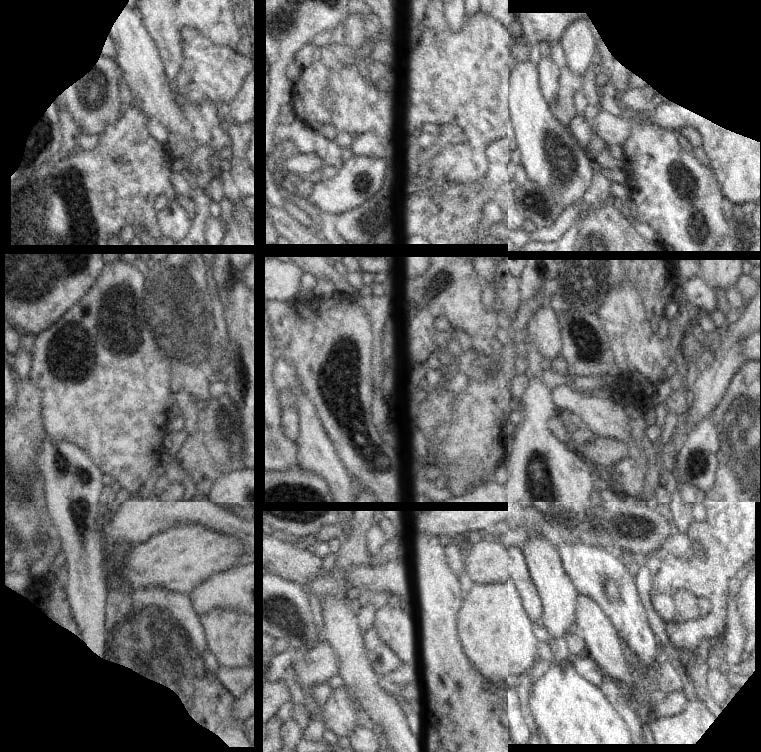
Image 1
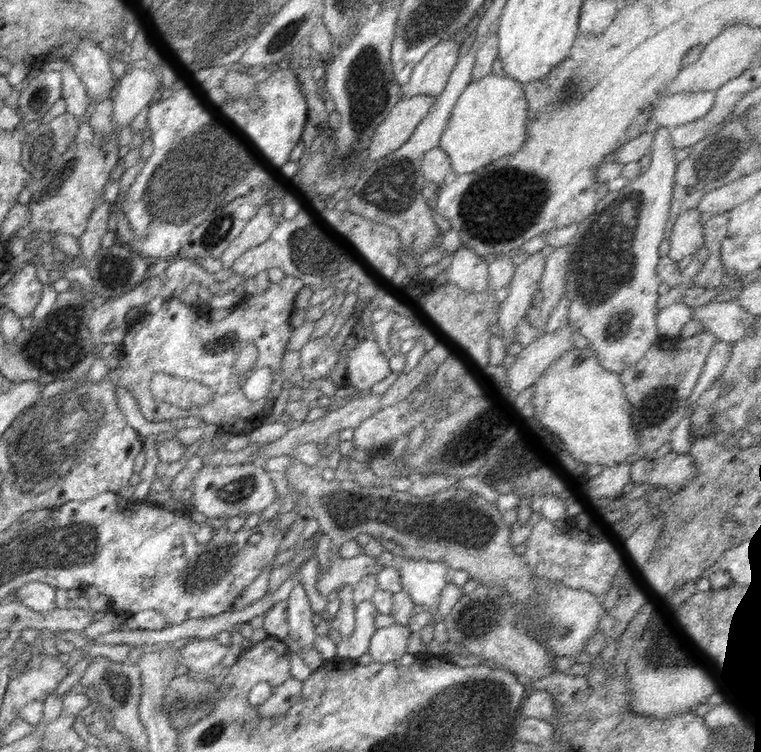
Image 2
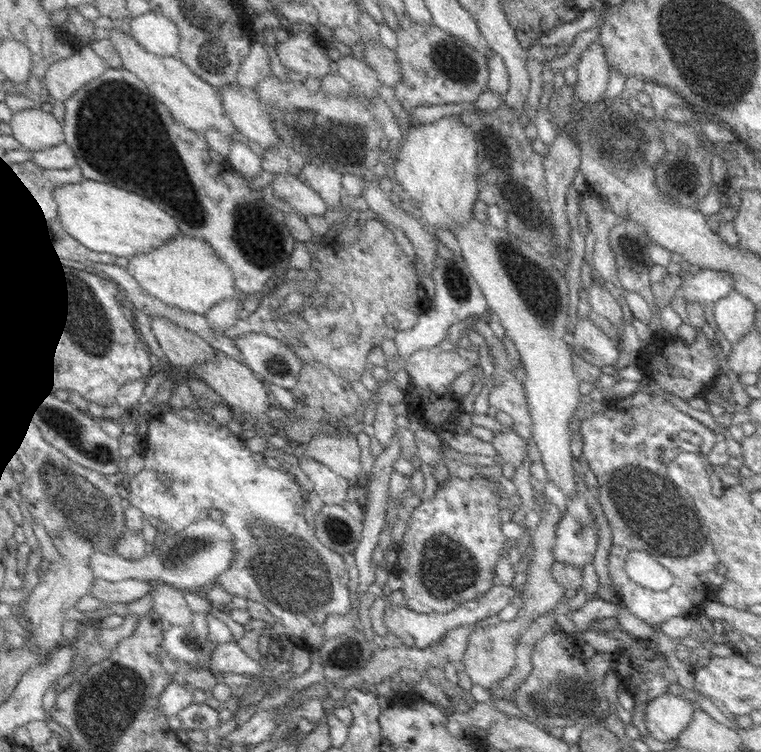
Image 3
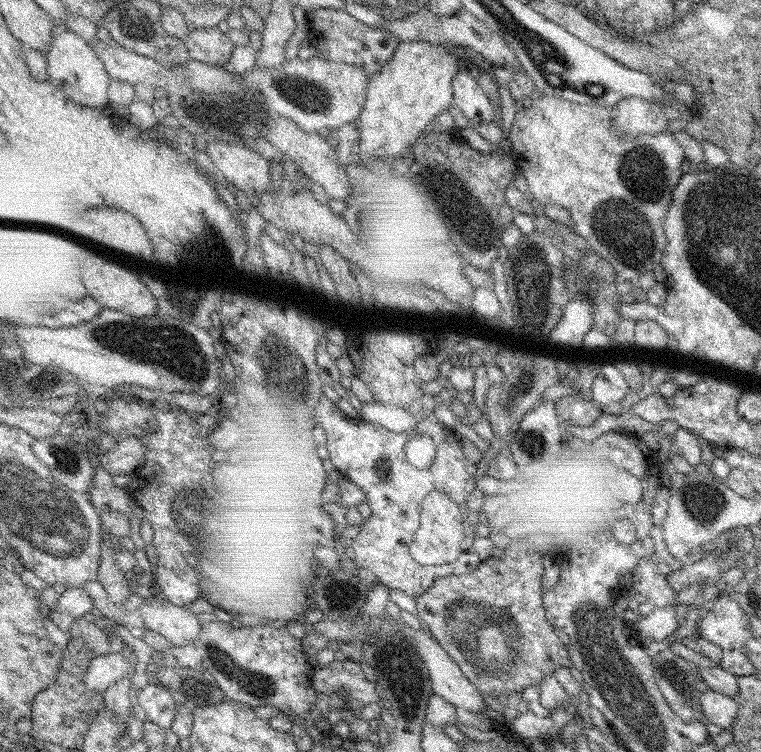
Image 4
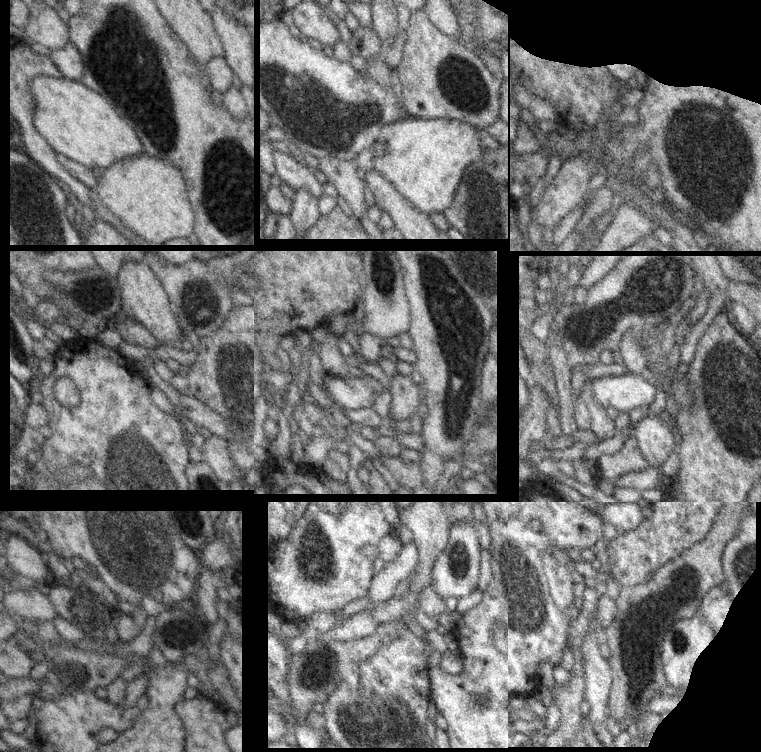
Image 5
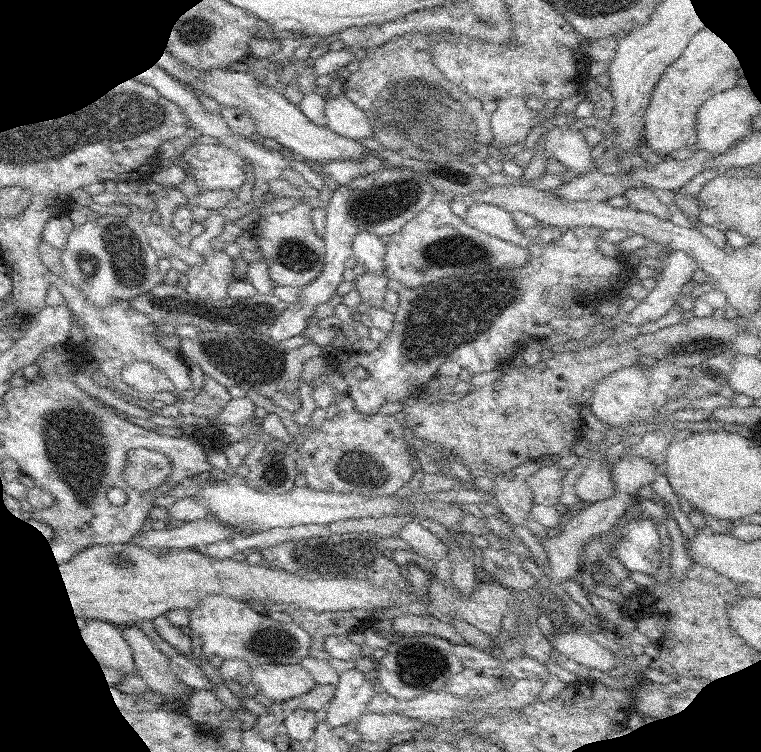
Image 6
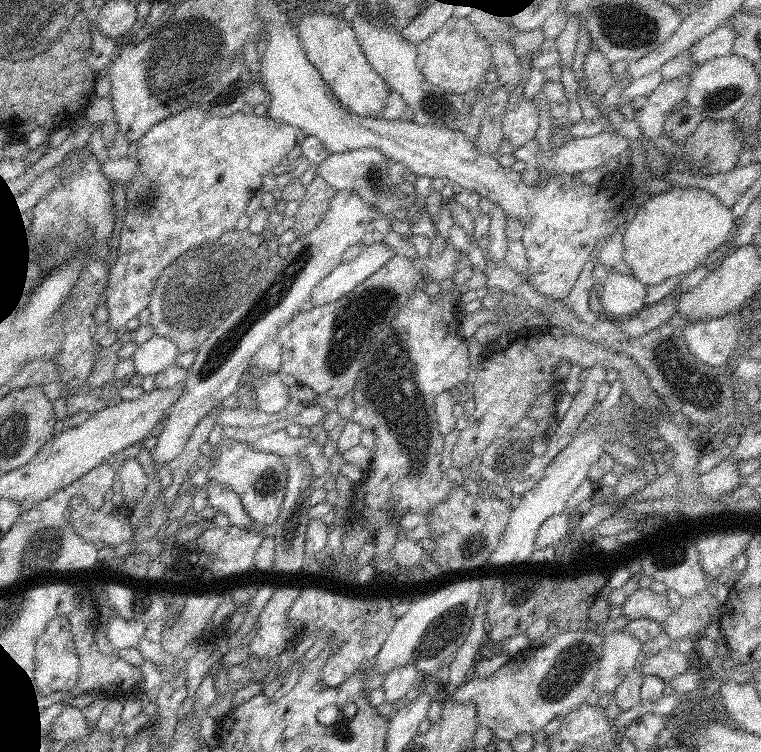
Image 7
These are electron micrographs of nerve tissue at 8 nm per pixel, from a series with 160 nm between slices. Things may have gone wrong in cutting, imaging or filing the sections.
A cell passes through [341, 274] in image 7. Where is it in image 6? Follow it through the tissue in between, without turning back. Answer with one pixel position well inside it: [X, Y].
[490, 219]

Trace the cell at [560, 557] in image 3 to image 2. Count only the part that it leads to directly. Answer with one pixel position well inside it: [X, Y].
[218, 494]

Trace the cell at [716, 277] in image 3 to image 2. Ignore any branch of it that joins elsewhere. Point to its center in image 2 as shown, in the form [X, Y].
[424, 581]

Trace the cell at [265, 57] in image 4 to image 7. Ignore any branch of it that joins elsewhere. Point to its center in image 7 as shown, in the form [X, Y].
[518, 125]

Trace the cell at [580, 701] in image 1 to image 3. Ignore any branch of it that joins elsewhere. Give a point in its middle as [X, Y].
[116, 223]

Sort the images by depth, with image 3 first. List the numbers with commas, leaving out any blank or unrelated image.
3, 5, 2, 4, 1, 7, 6

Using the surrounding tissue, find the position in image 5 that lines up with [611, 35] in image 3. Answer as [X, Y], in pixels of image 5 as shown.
[622, 124]

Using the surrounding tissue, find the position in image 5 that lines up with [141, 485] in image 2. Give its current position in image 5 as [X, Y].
[432, 631]

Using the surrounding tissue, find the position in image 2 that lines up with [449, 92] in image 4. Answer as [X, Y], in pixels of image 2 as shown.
[608, 474]

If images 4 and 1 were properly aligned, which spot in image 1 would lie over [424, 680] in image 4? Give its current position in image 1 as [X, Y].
[543, 86]

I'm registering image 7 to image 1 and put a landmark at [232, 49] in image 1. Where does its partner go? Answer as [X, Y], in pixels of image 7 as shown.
[92, 542]

